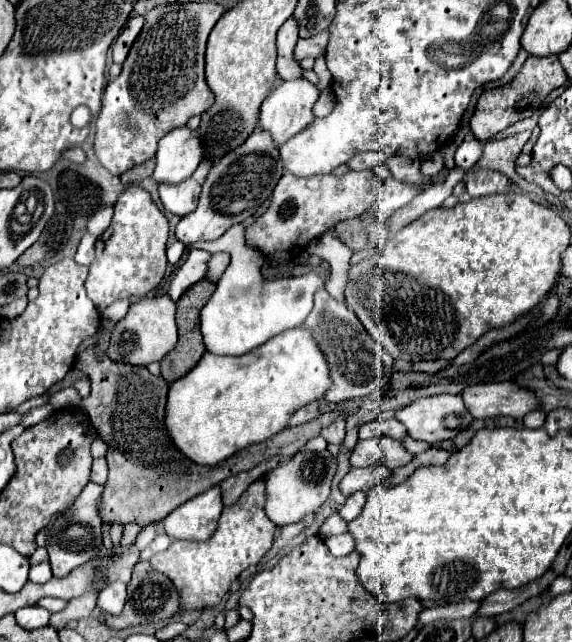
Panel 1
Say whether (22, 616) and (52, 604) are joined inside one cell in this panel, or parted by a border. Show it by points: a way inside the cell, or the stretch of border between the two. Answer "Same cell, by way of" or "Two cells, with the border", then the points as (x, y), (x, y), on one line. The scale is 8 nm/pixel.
Two cells, with the border (38, 604), (40, 605), (40, 607), (47, 609), (51, 614)

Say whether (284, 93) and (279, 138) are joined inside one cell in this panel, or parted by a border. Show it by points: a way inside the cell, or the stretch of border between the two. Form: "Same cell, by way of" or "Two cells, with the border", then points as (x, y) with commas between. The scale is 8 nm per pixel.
Same cell, by way of (279, 116)

